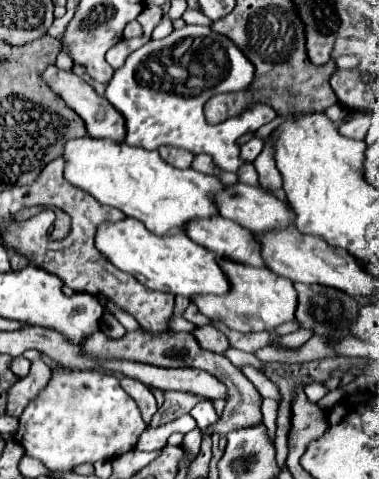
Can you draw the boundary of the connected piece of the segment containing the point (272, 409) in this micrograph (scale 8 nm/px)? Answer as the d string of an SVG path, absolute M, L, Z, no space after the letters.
M263 398L261 412L262 422L270 428L270 438L274 440L274 418L276 418L278 404L273 399Z

